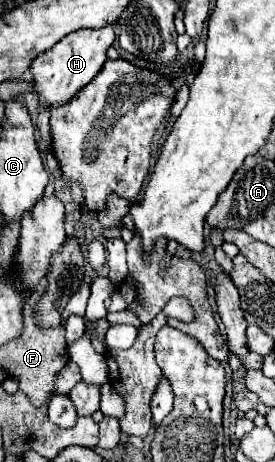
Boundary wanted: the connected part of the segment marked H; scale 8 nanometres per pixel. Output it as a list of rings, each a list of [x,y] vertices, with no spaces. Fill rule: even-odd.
[[[106,25],[102,29],[78,29],[76,33],[68,33],[64,41],[58,41],[52,49],[40,53],[32,67],[32,83],[36,87],[36,93],[40,95],[42,107],[58,107],[70,101],[84,85],[88,85],[98,71],[102,69],[106,61],[106,51],[114,43],[116,33],[114,25]]]

